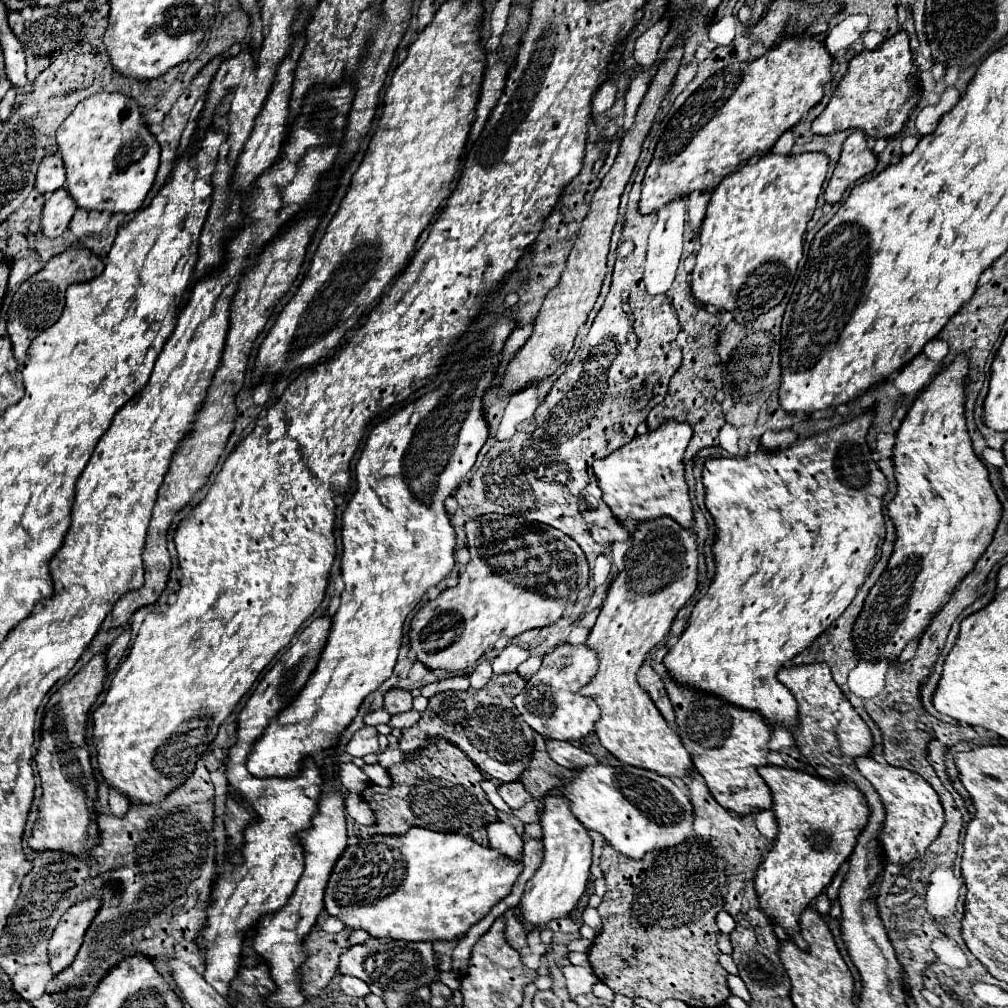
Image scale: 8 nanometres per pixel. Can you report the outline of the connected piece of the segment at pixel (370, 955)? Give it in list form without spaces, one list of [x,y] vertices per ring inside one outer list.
[[[369,938],[365,944],[351,946],[341,954],[341,974],[351,974],[367,984],[375,984],[383,990],[415,990],[423,984],[431,984],[437,978],[437,960],[431,942],[403,942],[387,938]]]

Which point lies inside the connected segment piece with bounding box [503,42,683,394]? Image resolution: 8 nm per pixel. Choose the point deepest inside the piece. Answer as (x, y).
(566, 307)

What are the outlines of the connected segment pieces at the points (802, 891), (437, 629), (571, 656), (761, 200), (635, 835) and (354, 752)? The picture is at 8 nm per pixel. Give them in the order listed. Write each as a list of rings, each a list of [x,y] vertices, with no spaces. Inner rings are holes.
[[[771,764],[759,766],[759,774],[771,788],[779,834],[765,860],[759,864],[755,888],[761,908],[773,922],[783,926],[787,936],[795,938],[799,946],[805,948],[807,944],[801,938],[799,922],[801,912],[831,884],[837,870],[853,854],[857,836],[869,820],[867,798],[849,778],[831,782],[803,770]]]
[[[483,516],[465,524],[471,562],[457,586],[423,606],[411,620],[409,640],[417,660],[427,668],[457,672],[473,666],[499,636],[519,636],[529,628],[549,626],[559,620],[589,582],[589,566],[575,540],[557,528],[525,522],[489,538]]]
[[[563,644],[553,652],[543,656],[539,672],[535,672],[521,694],[515,696],[515,708],[521,712],[523,720],[539,734],[551,740],[579,740],[593,732],[599,720],[599,706],[593,698],[583,696],[579,690],[597,672],[597,652],[587,644]]]
[[[767,152],[755,164],[745,164],[737,172],[725,176],[711,194],[707,216],[701,226],[701,248],[697,252],[697,264],[691,272],[691,290],[695,298],[703,304],[715,306],[719,312],[731,312],[739,324],[745,324],[779,304],[803,256],[803,234],[815,212],[827,170],[829,156],[823,152]]]
[[[591,766],[563,786],[563,794],[571,800],[571,812],[585,824],[605,836],[605,840],[621,854],[641,860],[647,852],[683,844],[693,832],[693,806],[671,778],[653,770],[635,766]]]
[[[363,726],[361,730],[357,730],[345,746],[345,752],[349,752],[351,756],[365,756],[375,750],[379,750],[379,744],[377,744],[377,730],[373,726]]]

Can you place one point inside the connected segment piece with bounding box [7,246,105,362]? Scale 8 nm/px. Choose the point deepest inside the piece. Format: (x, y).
(38, 303)

